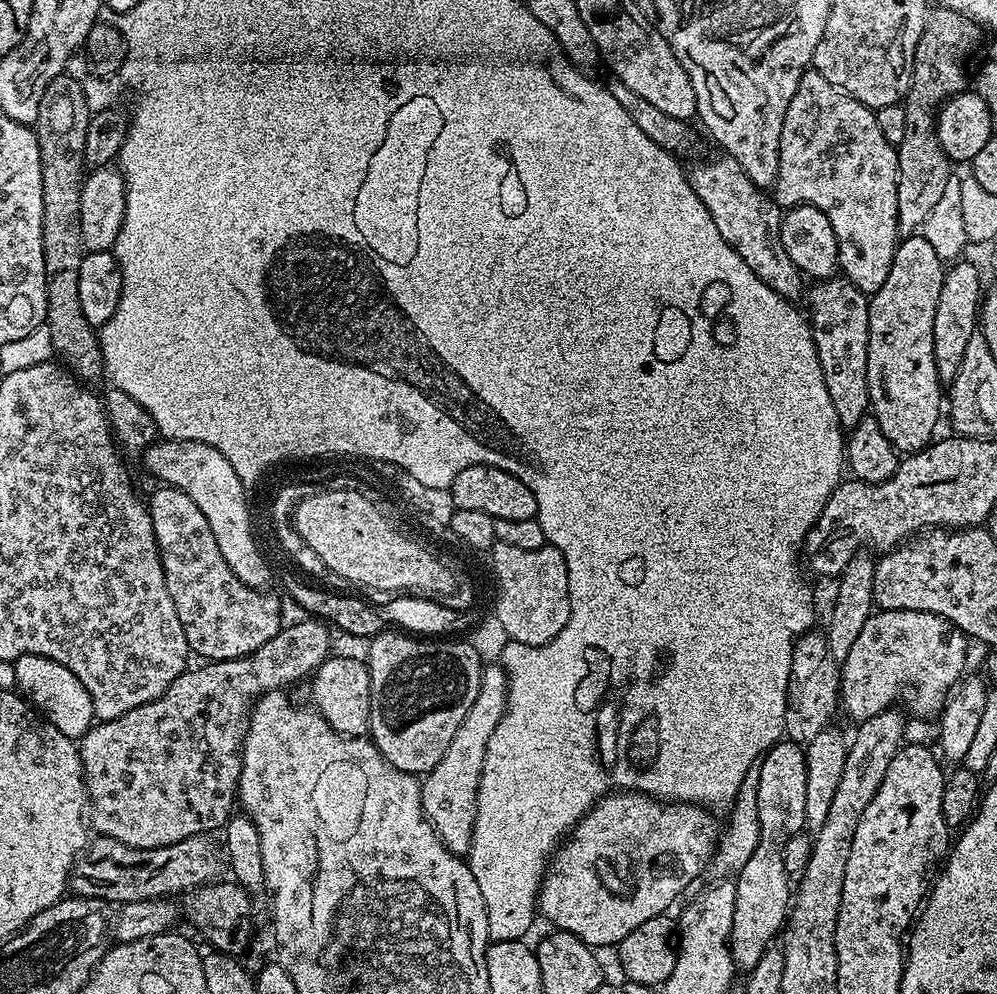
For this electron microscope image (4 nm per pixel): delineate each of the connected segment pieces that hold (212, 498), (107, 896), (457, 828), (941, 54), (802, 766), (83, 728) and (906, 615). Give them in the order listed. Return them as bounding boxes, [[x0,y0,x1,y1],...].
[[142,438,272,589],[69,835,222,905],[420,663,508,857],[896,6,981,237],[731,738,806,970],[14,654,96,741],[839,611,969,722]]

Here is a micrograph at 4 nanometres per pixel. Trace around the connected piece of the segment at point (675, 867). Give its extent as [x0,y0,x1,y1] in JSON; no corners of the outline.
[538,790,718,949]

